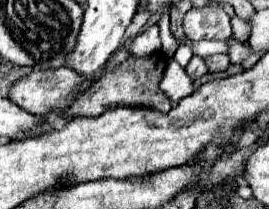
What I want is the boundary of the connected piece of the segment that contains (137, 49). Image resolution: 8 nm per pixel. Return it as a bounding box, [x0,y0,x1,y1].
[129,26,161,56]

